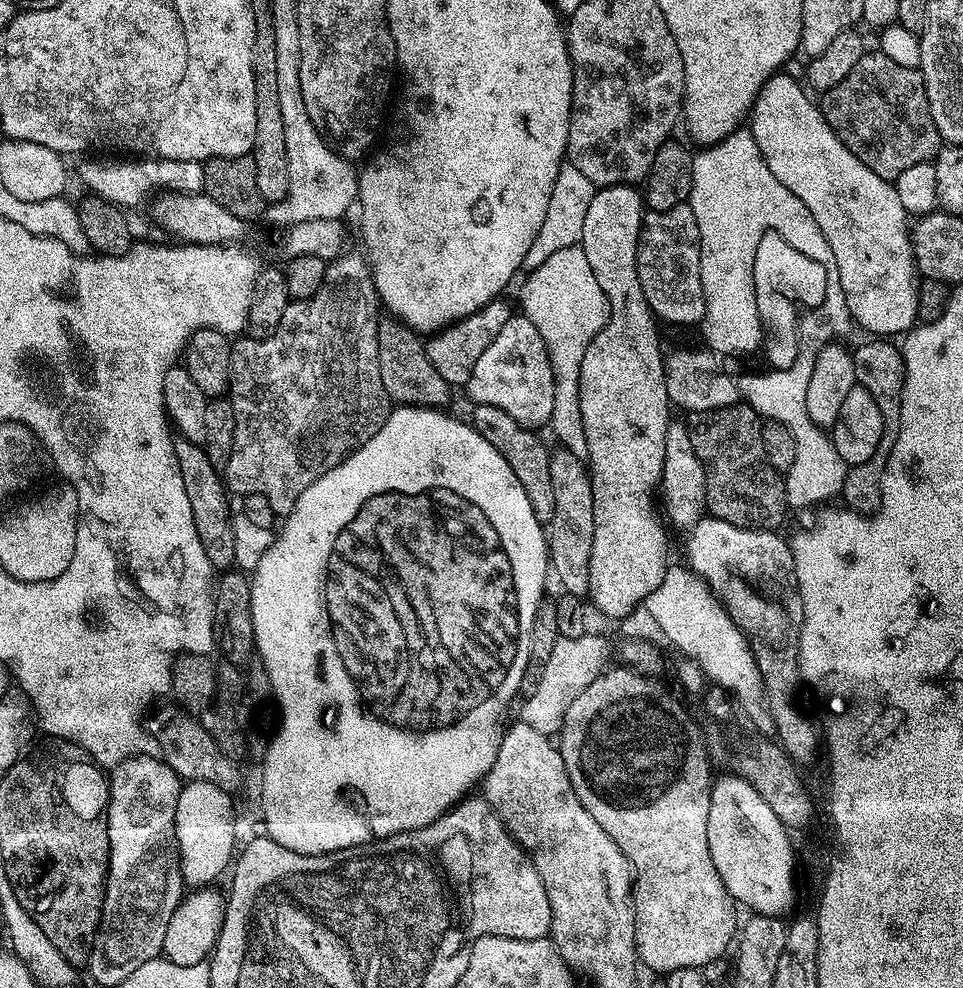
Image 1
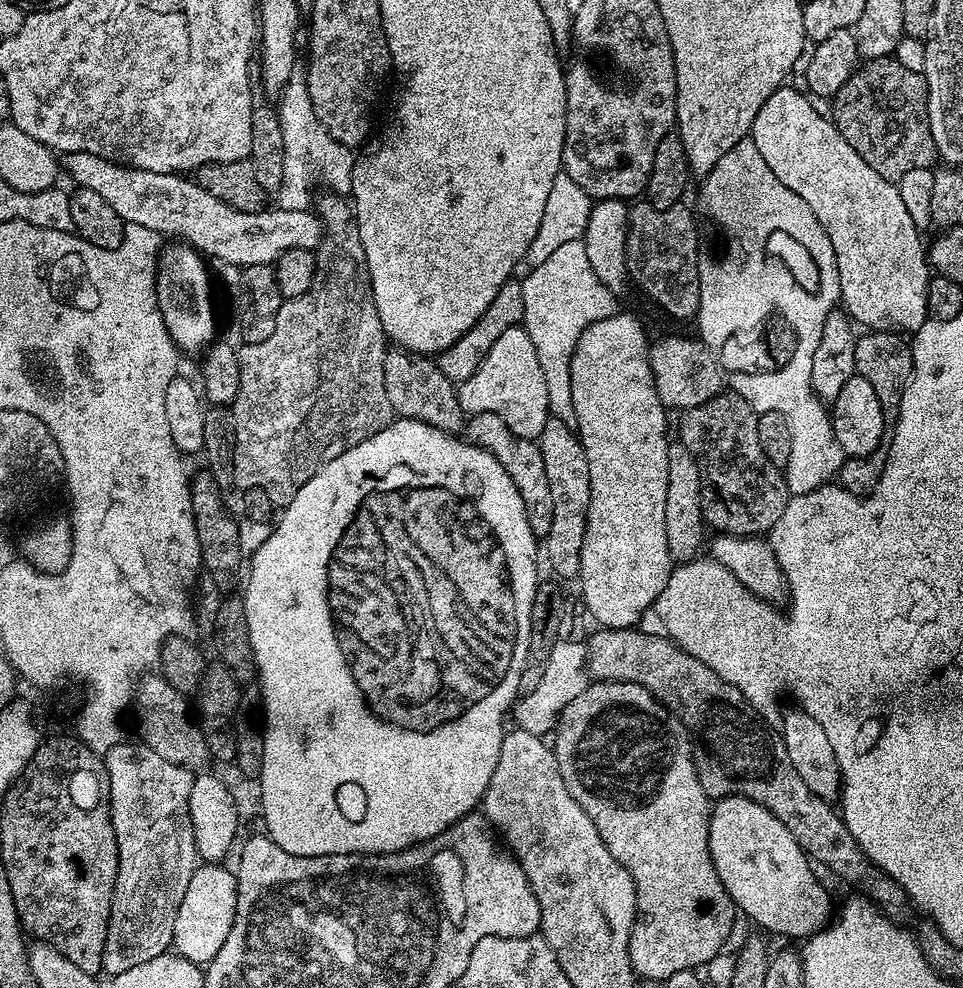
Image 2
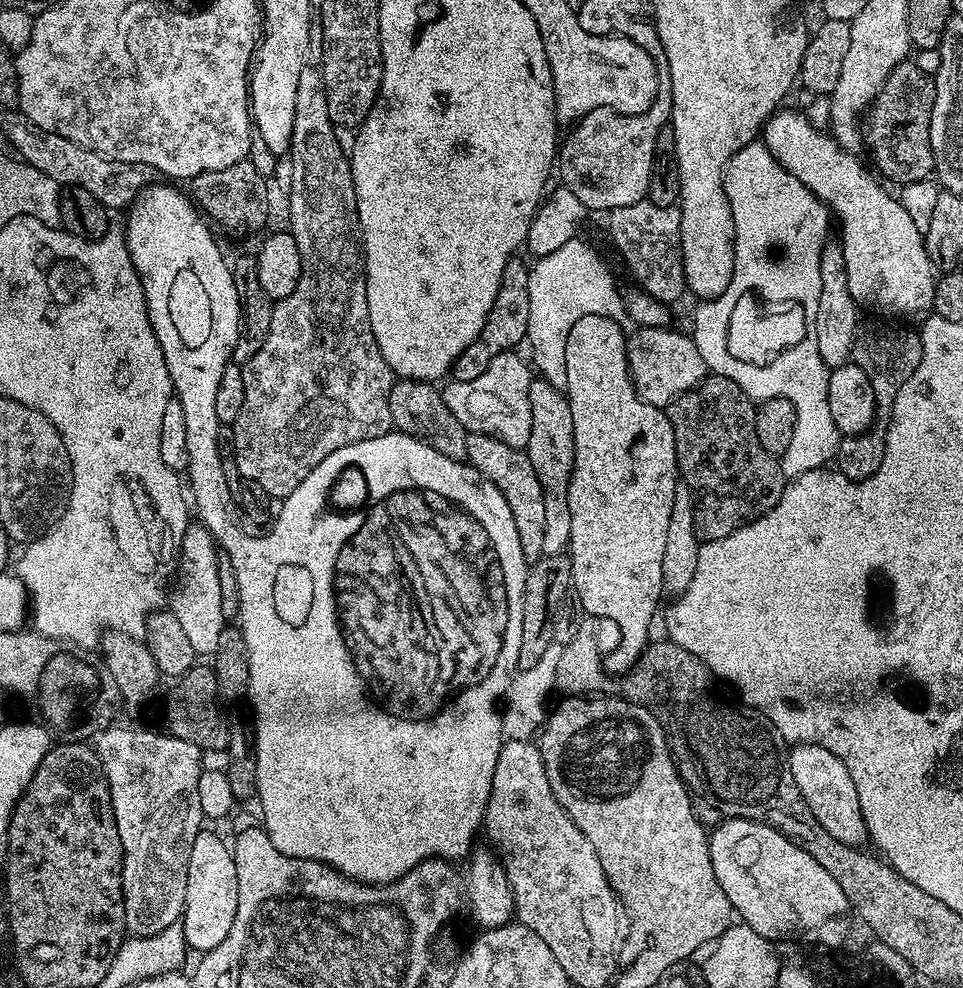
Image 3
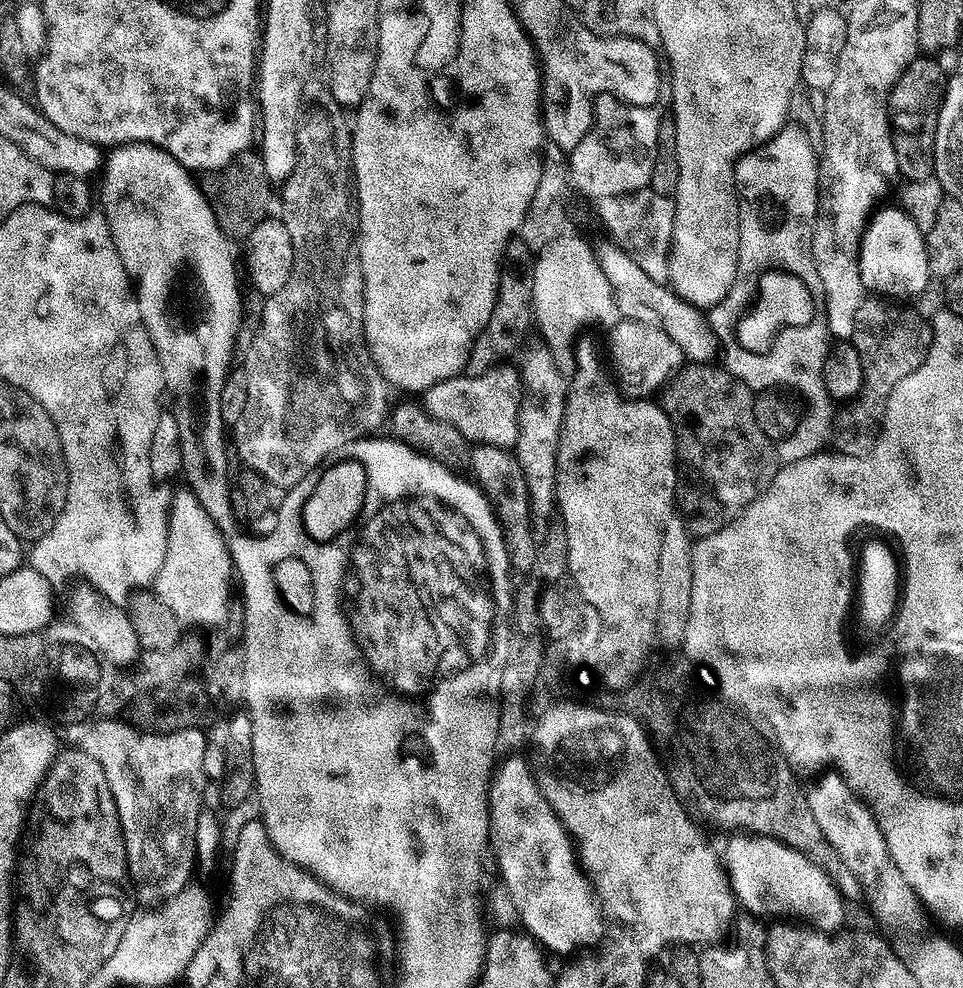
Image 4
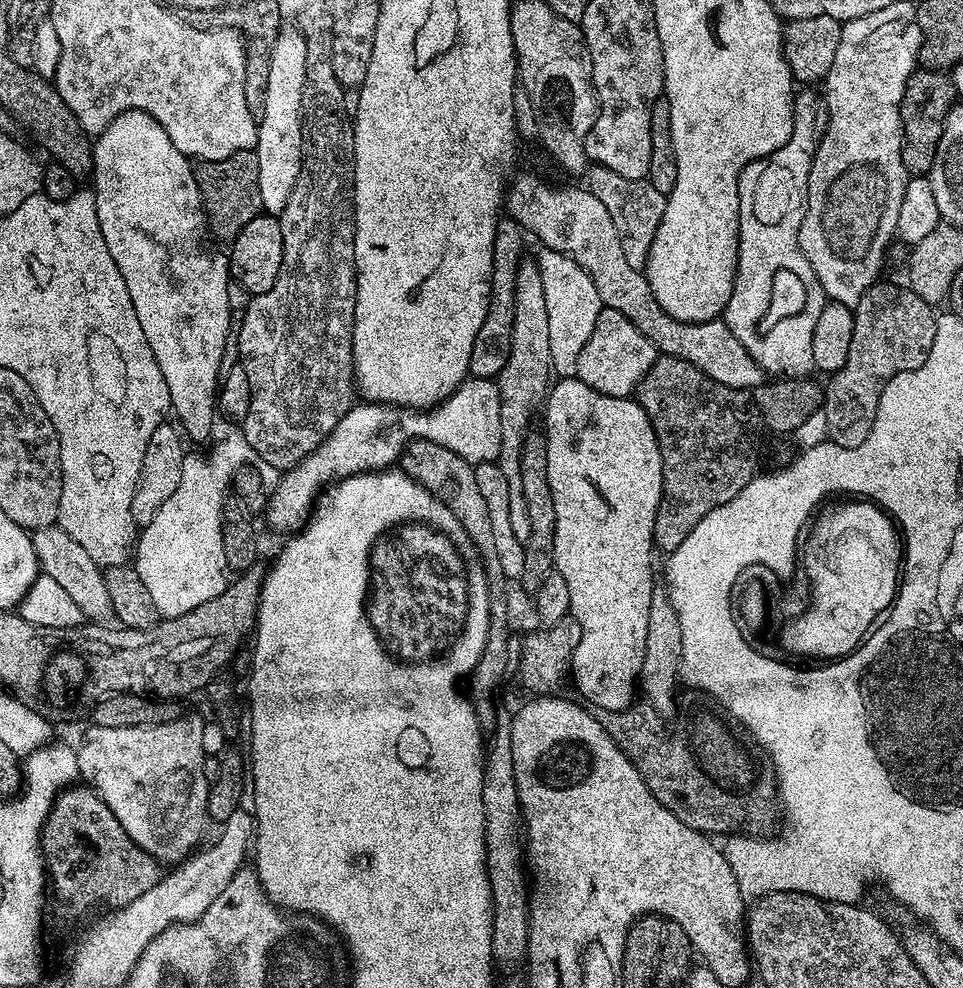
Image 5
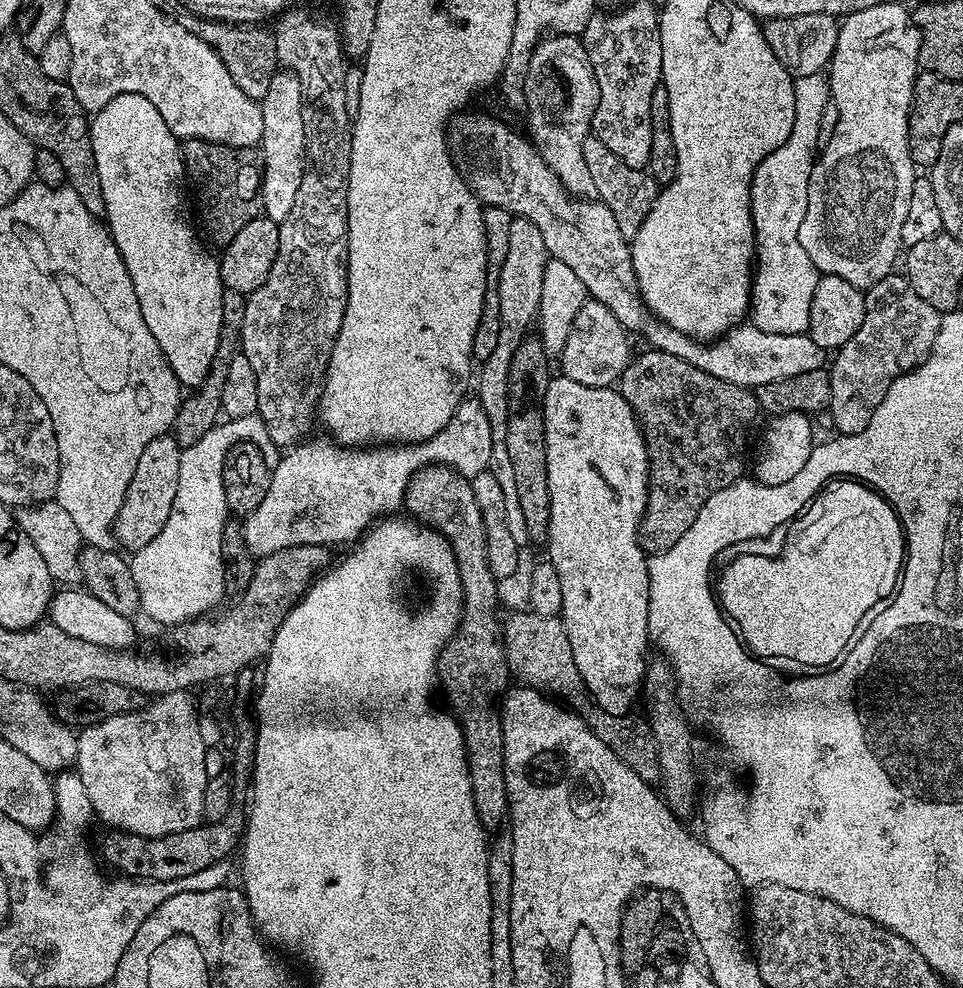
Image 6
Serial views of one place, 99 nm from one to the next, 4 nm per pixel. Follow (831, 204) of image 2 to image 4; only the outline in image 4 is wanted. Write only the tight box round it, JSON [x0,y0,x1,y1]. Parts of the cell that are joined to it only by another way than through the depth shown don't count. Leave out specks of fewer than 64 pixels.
[860,206,930,298]

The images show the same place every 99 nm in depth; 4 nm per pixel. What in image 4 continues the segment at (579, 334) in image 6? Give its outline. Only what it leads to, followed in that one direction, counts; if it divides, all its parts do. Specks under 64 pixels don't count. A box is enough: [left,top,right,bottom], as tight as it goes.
[606,318,685,400]

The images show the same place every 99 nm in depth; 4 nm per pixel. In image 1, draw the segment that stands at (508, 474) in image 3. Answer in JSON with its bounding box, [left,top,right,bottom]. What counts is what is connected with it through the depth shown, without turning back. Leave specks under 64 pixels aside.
[471,404,554,522]

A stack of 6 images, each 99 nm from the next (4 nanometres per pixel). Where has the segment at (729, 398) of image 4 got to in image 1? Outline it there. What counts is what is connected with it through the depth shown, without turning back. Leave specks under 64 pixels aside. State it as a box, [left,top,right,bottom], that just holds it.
[688,402,790,532]

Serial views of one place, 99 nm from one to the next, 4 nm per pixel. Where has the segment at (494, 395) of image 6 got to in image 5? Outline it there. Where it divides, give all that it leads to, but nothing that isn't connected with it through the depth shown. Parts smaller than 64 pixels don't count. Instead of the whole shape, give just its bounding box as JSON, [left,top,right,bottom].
[498,259,553,544]

